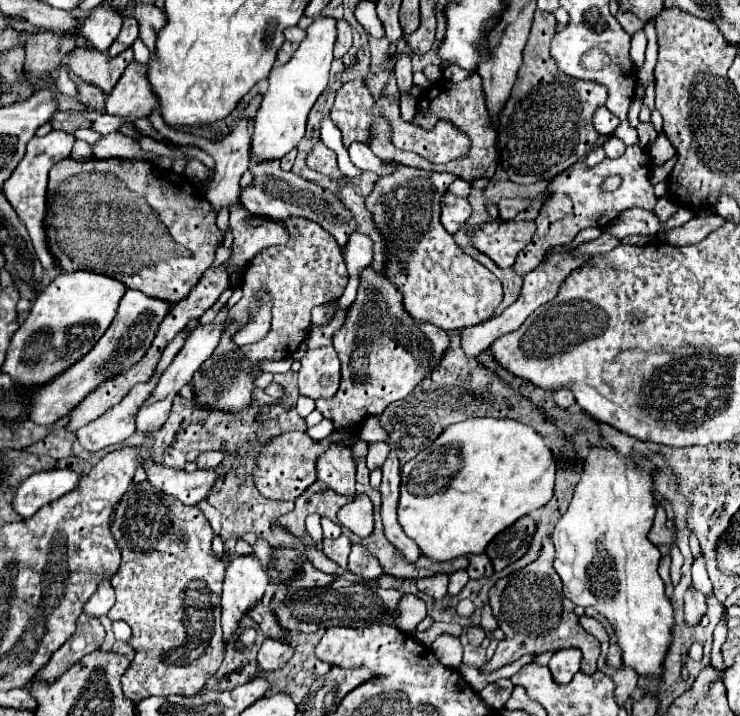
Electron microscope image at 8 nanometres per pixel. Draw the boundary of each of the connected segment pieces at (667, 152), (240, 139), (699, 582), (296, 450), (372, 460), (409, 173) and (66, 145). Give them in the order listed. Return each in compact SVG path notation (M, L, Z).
M660 134L658 140L656 140L656 142L652 144L652 148L650 148L650 158L652 158L652 162L654 162L656 166L662 166L662 164L668 162L672 156L674 156L674 148L670 146L670 140L668 140L664 134Z
M240 120L238 126L220 142L210 142L210 140L204 140L204 138L198 138L198 136L192 136L188 132L180 132L170 128L164 124L164 134L170 134L172 142L174 144L190 144L190 146L198 146L202 150L206 150L214 160L216 160L216 168L214 168L214 178L206 184L204 188L204 198L210 202L212 210L214 212L220 212L222 208L230 210L234 206L238 206L238 200L240 200L240 192L242 192L242 186L240 186L240 178L242 174L248 170L248 162L250 162L250 128L252 128L252 120Z
M702 552L700 553L700 556L694 560L691 573L694 587L706 597L711 596L713 594L713 587L705 568L705 559Z
M288 432L288 434L278 434L276 440L266 442L262 450L258 450L256 466L252 468L252 480L258 492L270 500L296 500L312 482L316 482L316 458L328 450L328 440L314 442L306 432Z
M374 442L370 444L368 448L368 468L370 470L376 470L376 468L382 468L384 460L388 458L388 446L384 442Z
M400 164L392 176L380 178L366 198L366 208L388 240L390 260L382 274L398 286L410 316L448 332L486 322L502 302L500 280L464 254L440 222L440 198L452 180L456 176L448 172L428 172Z
M52 130L50 134L46 134L44 138L38 138L34 136L30 142L28 142L28 148L26 148L26 154L22 158L22 162L18 164L18 168L14 170L14 174L8 178L8 182L4 182L2 190L4 190L4 196L8 198L8 202L12 204L12 208L16 210L18 218L24 220L26 228L28 228L28 234L34 242L34 248L36 248L36 254L42 262L42 266L46 270L50 268L58 268L56 266L56 260L54 256L48 252L48 246L46 246L46 236L44 236L44 226L42 226L42 220L44 220L44 212L46 212L46 184L48 184L48 170L70 156L70 150L72 150L72 144L74 144L74 136L62 132L62 130Z

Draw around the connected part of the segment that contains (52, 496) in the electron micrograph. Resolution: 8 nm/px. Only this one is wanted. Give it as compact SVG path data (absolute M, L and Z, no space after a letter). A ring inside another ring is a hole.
M72 470L36 472L18 486L12 498L12 508L22 518L30 518L42 506L52 504L60 496L72 492L76 484L78 484L78 474Z

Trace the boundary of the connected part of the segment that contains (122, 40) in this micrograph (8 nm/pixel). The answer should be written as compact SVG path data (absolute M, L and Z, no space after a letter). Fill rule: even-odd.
M124 18L122 30L120 30L118 38L112 42L112 50L108 48L108 52L112 52L112 56L116 56L116 54L120 54L122 50L130 48L136 38L138 38L138 24L136 24L136 20L134 20L134 18Z

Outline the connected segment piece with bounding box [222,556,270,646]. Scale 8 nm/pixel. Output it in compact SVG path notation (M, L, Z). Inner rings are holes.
M238 556L230 562L224 576L224 590L222 590L224 646L228 646L230 636L238 628L240 620L260 602L268 582L270 582L268 574L258 560L250 556Z

